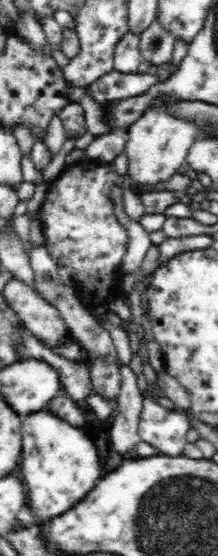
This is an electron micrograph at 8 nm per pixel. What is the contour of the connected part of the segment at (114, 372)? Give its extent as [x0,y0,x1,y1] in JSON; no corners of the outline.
[27,243,121,399]

